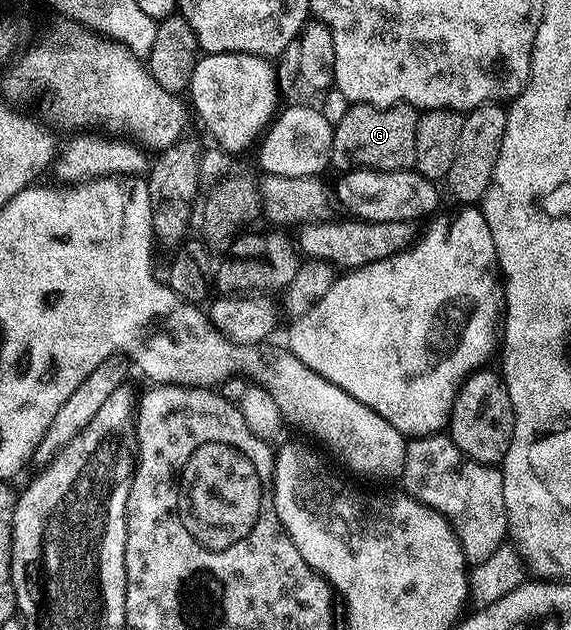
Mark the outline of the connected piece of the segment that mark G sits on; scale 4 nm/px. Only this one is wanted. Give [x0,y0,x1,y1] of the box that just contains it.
[331,104,420,172]

